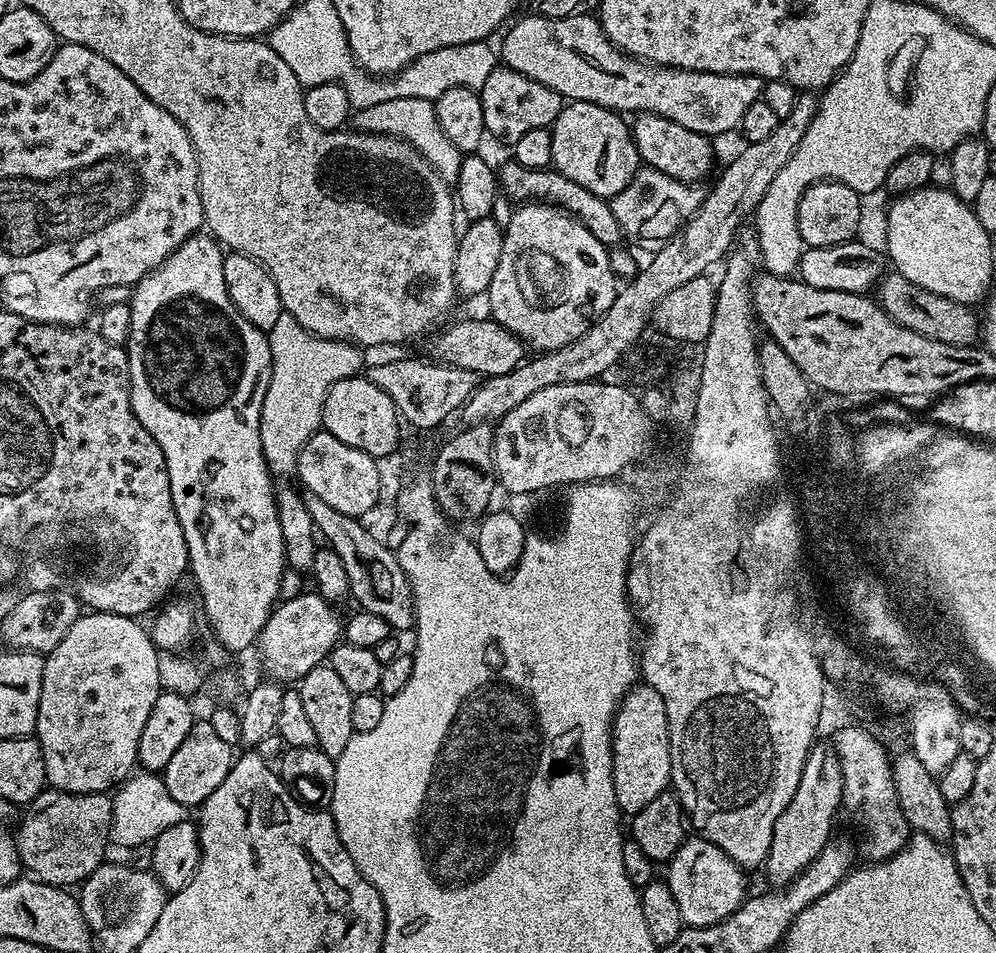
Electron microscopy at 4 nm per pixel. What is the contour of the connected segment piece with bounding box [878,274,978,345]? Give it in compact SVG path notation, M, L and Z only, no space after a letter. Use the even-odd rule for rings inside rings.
M888 274L879 281L878 303L884 312L894 322L914 330L914 334L922 334L926 338L934 338L938 342L947 344L971 345L977 339L978 316L966 304L954 302L954 298L942 298L942 294L934 294L930 290L922 290L922 286L914 286L910 278L902 278L898 274ZM892 275L892 276L891 276Z

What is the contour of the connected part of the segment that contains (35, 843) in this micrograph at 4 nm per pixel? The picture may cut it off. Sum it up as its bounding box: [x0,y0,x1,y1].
[14,790,112,886]

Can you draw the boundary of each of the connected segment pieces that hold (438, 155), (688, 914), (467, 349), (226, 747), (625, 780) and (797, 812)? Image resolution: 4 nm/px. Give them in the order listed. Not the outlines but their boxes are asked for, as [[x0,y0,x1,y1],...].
[[354,98,462,181],[666,835,746,927],[431,318,526,378],[162,719,233,810],[612,682,672,818],[762,742,844,887]]

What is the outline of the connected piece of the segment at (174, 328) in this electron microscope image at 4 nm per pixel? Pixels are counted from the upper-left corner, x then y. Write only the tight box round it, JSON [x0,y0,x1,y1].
[126,234,286,652]

